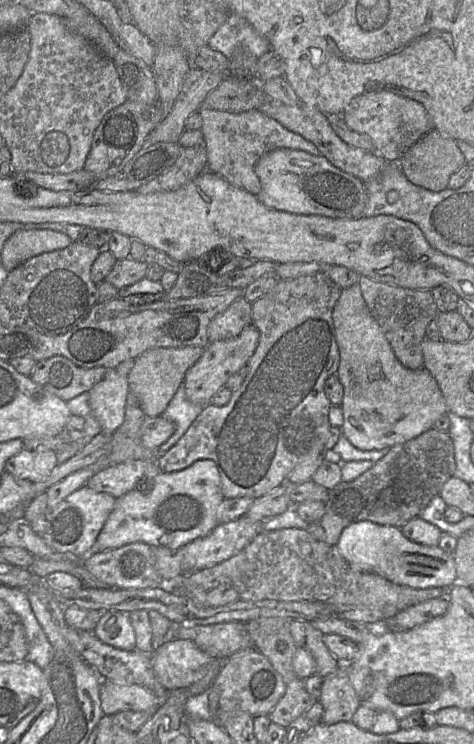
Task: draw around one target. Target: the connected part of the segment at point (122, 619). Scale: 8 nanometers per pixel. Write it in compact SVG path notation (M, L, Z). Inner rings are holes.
M107 610L92 631L102 642L125 651L136 650L136 636L130 615Z

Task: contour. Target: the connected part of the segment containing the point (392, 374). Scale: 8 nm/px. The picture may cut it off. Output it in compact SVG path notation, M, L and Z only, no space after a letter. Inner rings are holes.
M358 282L341 290L333 308L332 321L340 357L336 374L344 391L340 404L343 413L341 430L354 447L363 451L391 448L431 429L440 416L447 414L446 401L430 372L424 367L412 370L399 362L381 327L370 313Z

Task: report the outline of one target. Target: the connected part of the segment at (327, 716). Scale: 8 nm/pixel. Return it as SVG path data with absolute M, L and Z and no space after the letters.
M348 662L340 663L333 674L323 678L318 699L323 708L320 722L325 724L349 722L360 705L348 676L347 665Z

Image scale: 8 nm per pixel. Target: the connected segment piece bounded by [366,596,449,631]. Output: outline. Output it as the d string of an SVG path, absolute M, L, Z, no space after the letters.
M447 597L430 599L407 607L383 624L366 624L377 631L407 630L446 613L449 607Z

